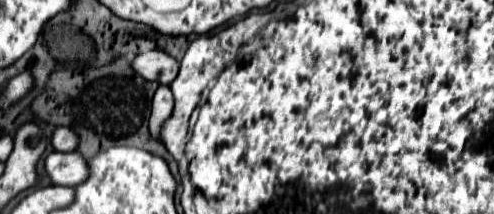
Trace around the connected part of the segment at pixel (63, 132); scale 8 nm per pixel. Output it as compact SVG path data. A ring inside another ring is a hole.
M57 128L53 132L53 138L51 138L51 144L55 146L55 150L59 152L73 152L77 150L77 144L79 144L79 138L77 134L71 130L71 128Z

